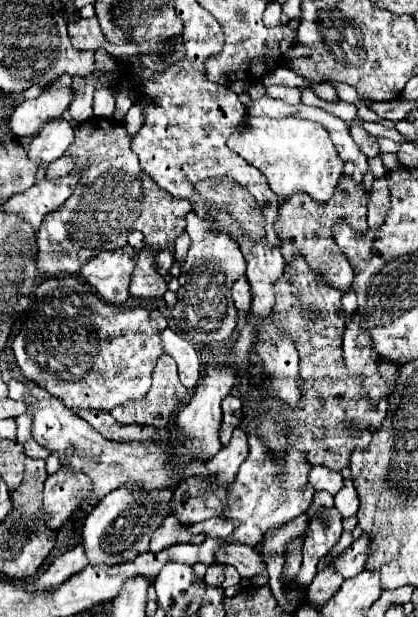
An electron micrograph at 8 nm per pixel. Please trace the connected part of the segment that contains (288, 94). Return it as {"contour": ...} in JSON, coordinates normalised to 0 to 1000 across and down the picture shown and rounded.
{"contour":[[[639,141],[639,154],[653,157],[653,160],[672,160],[682,167],[715,167],[720,164],[720,147],[715,144],[701,144],[701,141]]]}

